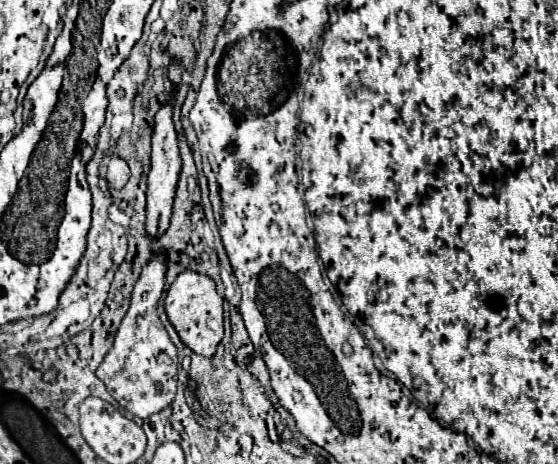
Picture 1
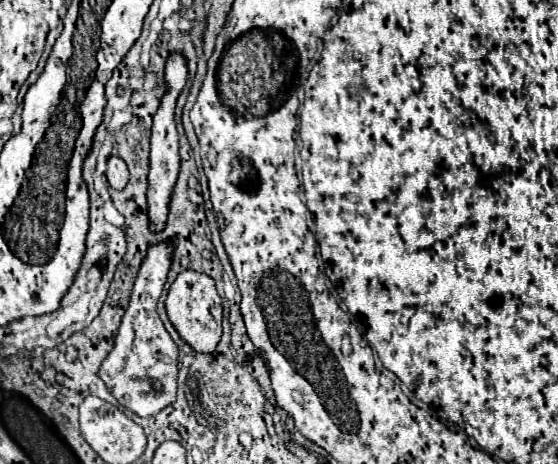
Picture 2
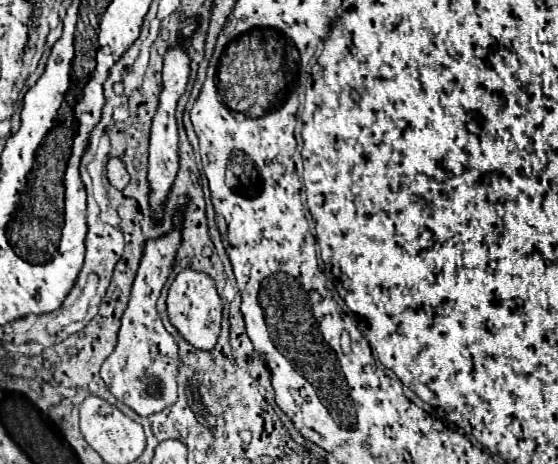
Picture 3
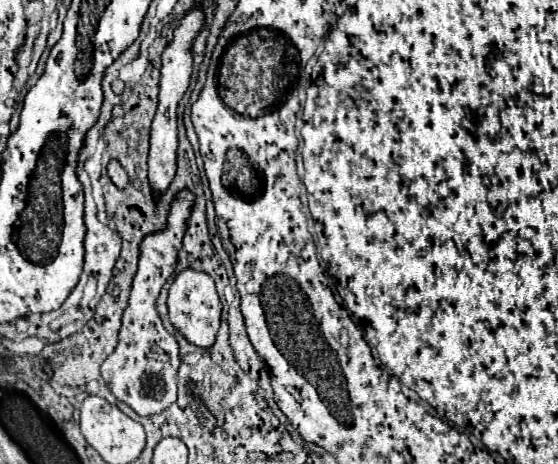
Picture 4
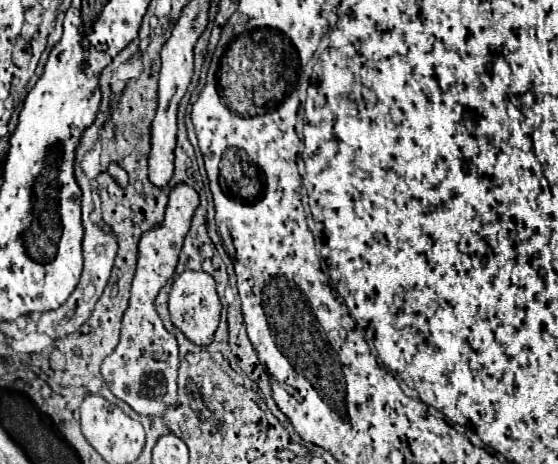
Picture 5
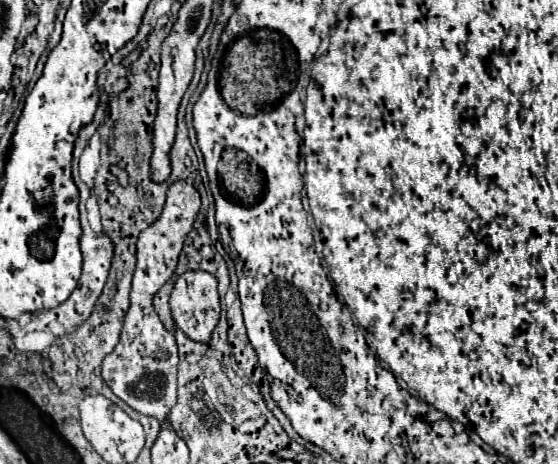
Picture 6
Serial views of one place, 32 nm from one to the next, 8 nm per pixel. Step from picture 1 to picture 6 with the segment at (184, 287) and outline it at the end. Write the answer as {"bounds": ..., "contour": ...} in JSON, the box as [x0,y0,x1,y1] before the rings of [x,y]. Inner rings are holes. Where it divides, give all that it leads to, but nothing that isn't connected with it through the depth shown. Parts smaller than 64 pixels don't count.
{"bounds":[170,270,220,344],"contour":[[[188,270],[182,276],[176,278],[174,282],[174,290],[170,294],[170,310],[172,310],[172,318],[176,322],[176,326],[188,334],[190,340],[194,342],[204,342],[208,344],[212,338],[214,328],[218,326],[218,318],[220,318],[220,298],[218,298],[218,290],[216,290],[218,282],[212,274],[204,272],[204,270]]]}

